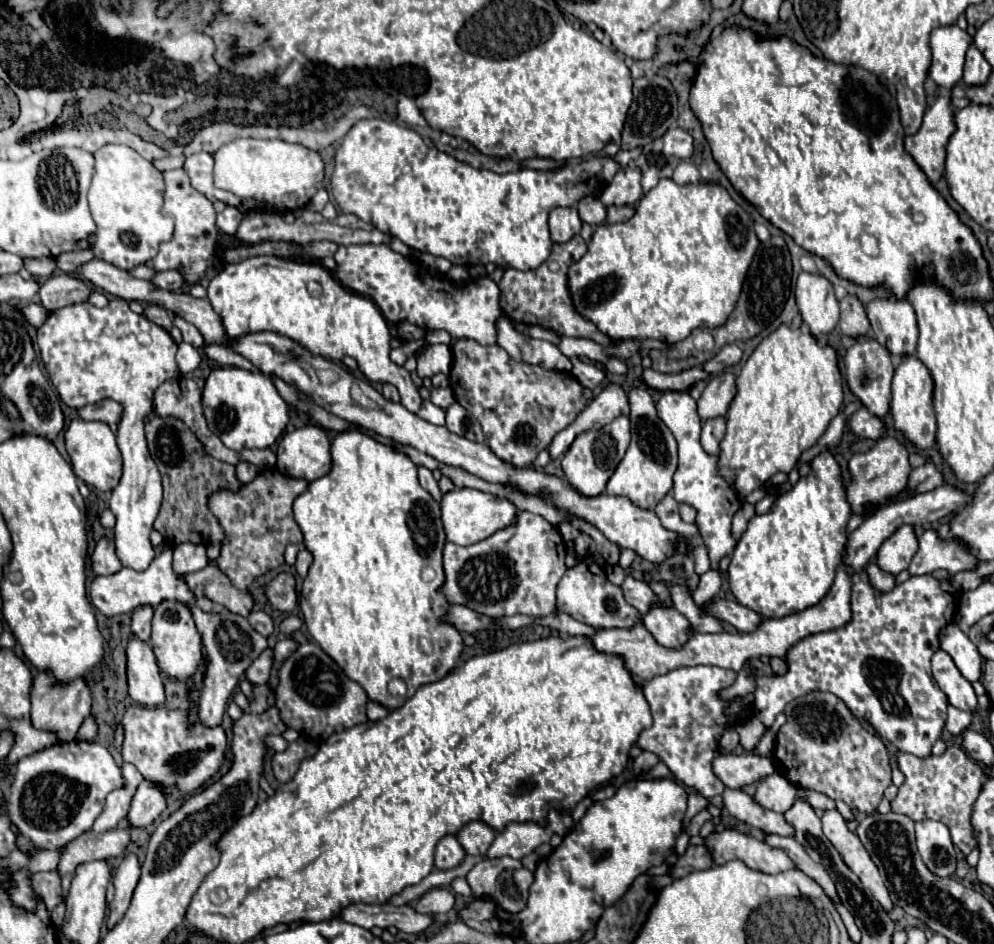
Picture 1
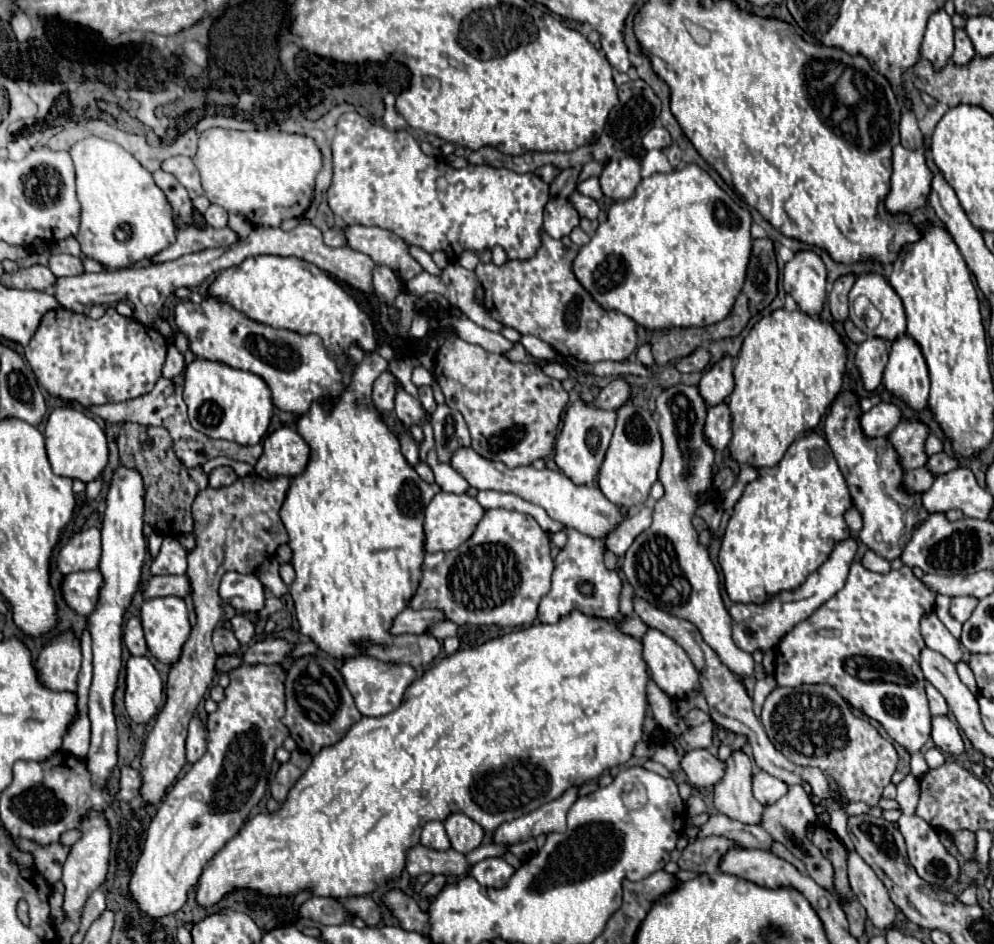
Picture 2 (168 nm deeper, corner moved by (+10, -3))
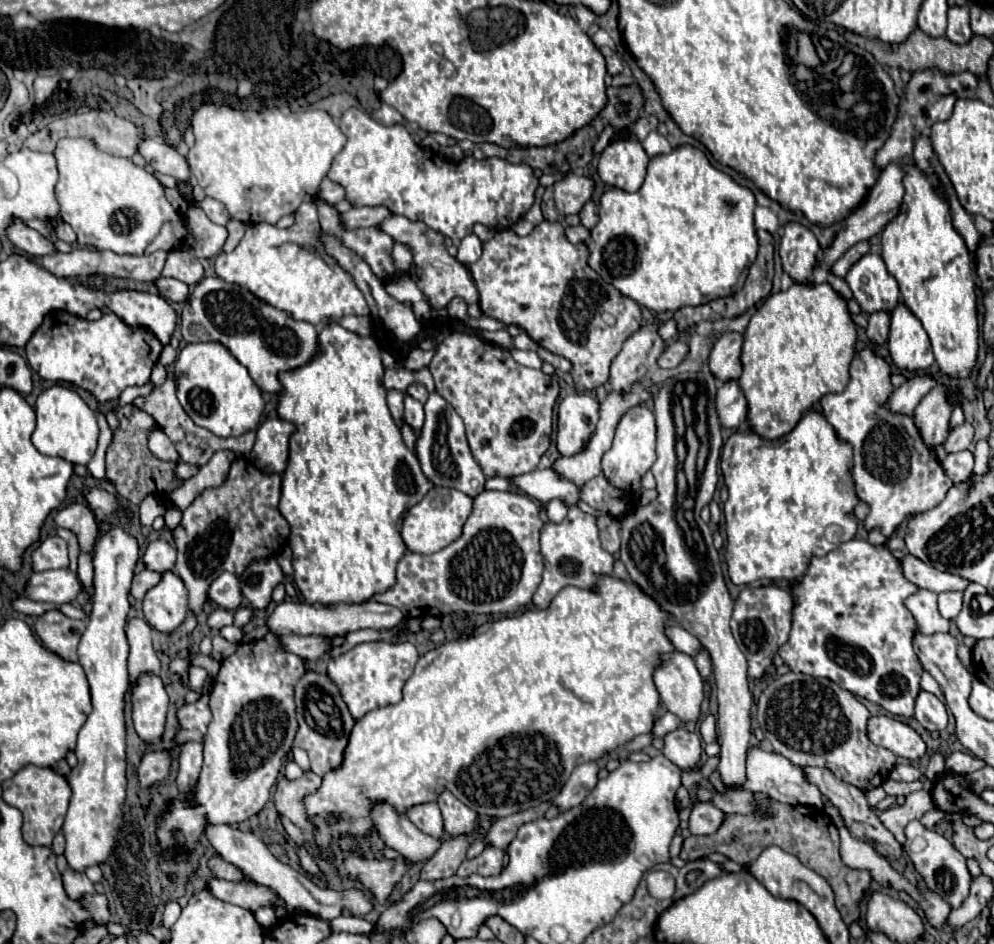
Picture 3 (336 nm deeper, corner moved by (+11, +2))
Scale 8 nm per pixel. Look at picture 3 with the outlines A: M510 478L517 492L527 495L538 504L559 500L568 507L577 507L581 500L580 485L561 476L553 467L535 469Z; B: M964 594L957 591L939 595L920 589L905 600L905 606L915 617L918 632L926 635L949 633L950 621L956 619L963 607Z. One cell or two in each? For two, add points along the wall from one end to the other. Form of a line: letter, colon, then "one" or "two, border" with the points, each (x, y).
A: one
B: two, border (938, 595), (938, 611), (949, 621)

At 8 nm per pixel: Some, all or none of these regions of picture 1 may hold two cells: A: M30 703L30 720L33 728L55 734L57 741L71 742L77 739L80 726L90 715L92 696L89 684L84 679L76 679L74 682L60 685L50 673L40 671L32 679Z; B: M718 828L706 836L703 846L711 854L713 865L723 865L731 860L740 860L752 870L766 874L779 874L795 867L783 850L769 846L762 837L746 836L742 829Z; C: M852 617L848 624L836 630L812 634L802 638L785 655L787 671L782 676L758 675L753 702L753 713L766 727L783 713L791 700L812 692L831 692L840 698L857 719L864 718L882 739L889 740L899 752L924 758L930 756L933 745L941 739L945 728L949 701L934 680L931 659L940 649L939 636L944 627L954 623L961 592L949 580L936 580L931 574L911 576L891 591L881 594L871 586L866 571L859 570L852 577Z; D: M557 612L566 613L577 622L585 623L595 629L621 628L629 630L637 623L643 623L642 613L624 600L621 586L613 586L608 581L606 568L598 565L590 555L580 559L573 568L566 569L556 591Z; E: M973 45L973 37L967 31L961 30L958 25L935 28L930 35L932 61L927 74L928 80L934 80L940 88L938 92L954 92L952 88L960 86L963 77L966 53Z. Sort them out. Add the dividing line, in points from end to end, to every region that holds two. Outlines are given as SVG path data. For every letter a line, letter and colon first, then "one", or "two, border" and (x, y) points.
A: one
B: one
C: one
D: one
E: one

